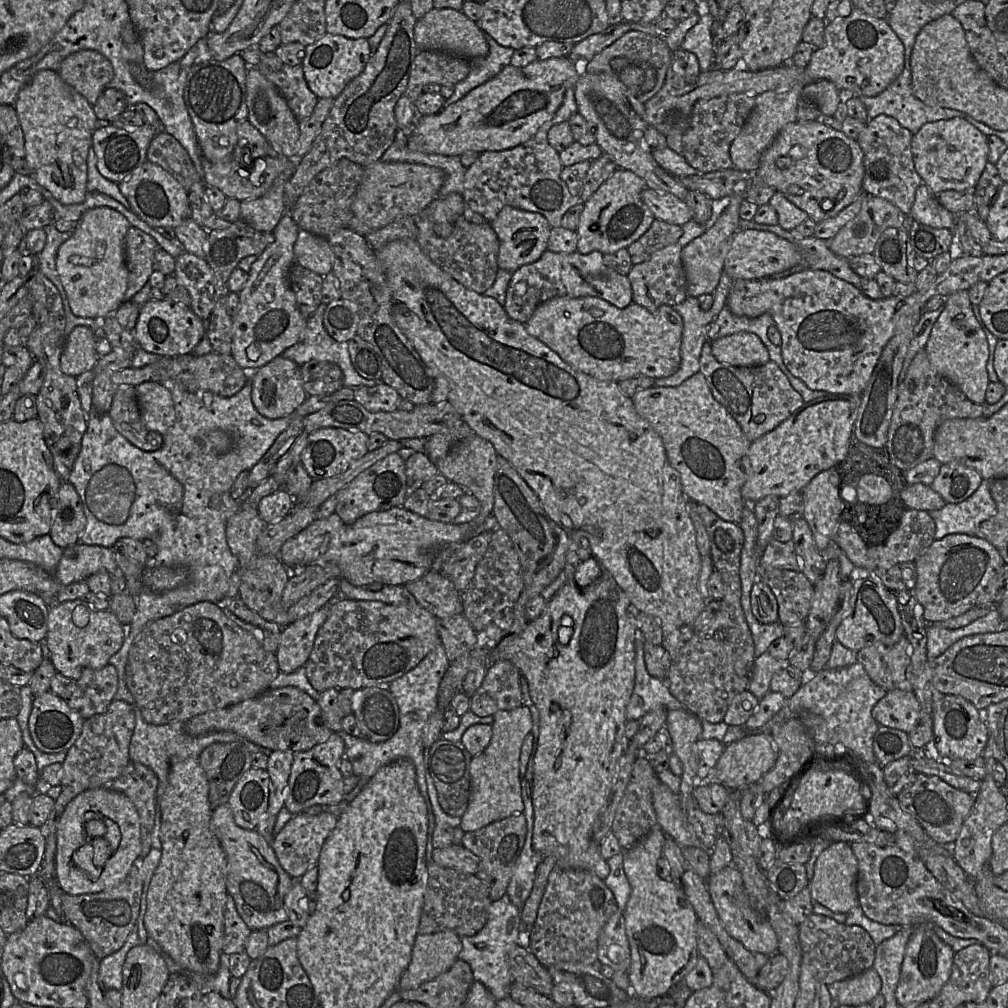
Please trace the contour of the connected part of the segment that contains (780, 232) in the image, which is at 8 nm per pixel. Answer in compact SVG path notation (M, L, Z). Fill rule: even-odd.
M740 218L740 226L741 228L772 232L777 236L793 243L801 251L803 264L799 264L768 278L788 277L806 268L820 269L830 272L835 277L845 280L861 290L861 277L850 267L849 258L834 254L829 249L827 241L814 236L803 237L801 235L793 235L791 230L785 230L778 224L758 224L754 220L742 220Z

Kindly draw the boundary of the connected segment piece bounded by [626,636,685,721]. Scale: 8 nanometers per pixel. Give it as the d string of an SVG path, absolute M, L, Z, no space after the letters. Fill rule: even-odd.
M644 640L635 641L635 684L626 707L626 719L639 721L649 711L664 707L666 710L685 709L670 693L665 680L652 677L644 659Z

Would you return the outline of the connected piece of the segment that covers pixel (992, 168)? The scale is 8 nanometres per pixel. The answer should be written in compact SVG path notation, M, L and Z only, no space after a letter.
M987 162L974 190L976 209L981 220L986 221L1003 184L997 166Z

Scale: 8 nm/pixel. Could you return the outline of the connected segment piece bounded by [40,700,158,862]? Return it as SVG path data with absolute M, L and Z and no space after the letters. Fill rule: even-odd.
M113 700L105 711L84 720L81 733L66 751L66 758L62 763L61 792L55 799L54 807L47 821L40 827L45 836L44 859L56 862L57 824L71 800L85 790L105 786L126 795L136 807L140 822L140 858L149 853L152 848L152 833L156 816L158 778L149 767L136 761L130 761L129 745L134 727L134 709L122 700Z

